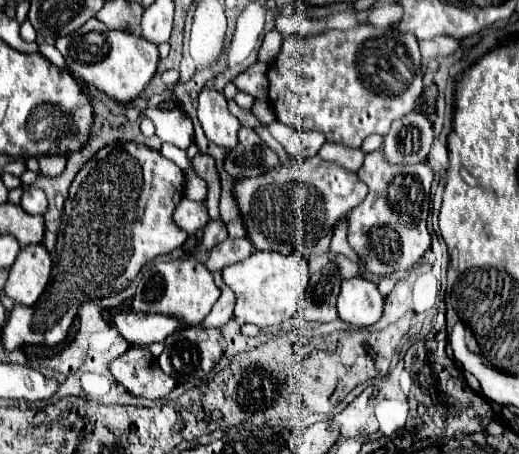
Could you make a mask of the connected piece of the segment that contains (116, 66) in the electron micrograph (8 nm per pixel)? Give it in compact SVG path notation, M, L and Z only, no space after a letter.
M95 18L85 22L79 30L71 32L69 36L59 38L55 42L55 48L63 54L73 74L77 74L83 82L101 90L119 104L133 102L145 90L159 62L159 52L155 44L129 32L109 30Z

